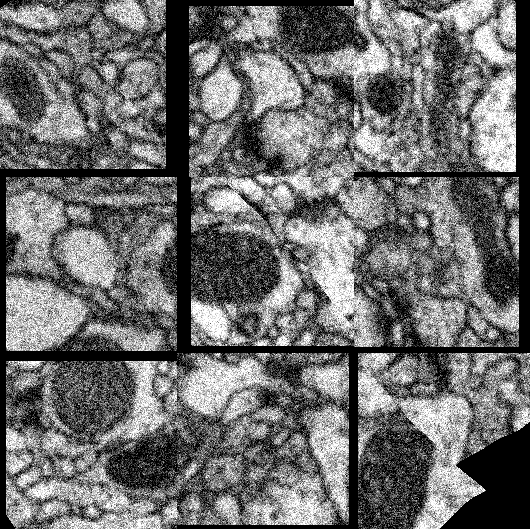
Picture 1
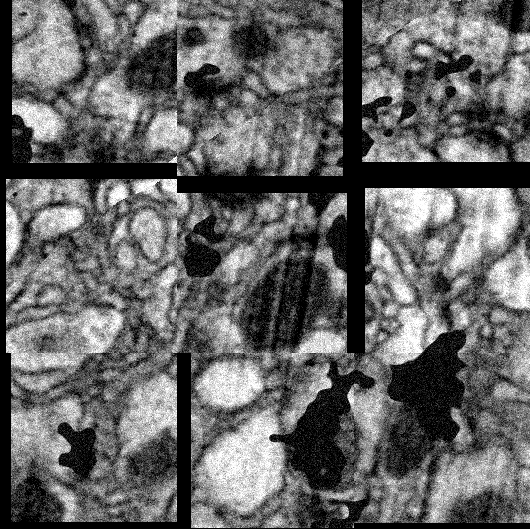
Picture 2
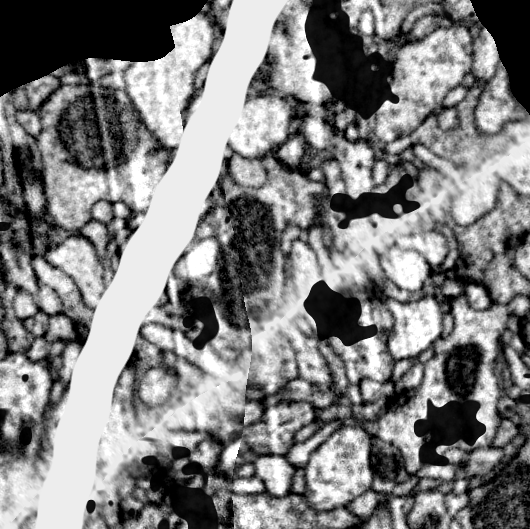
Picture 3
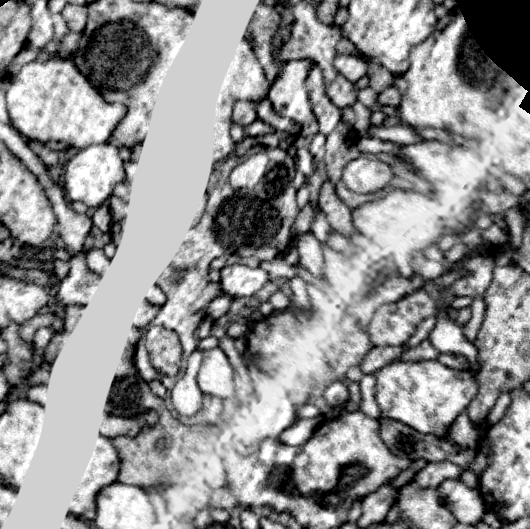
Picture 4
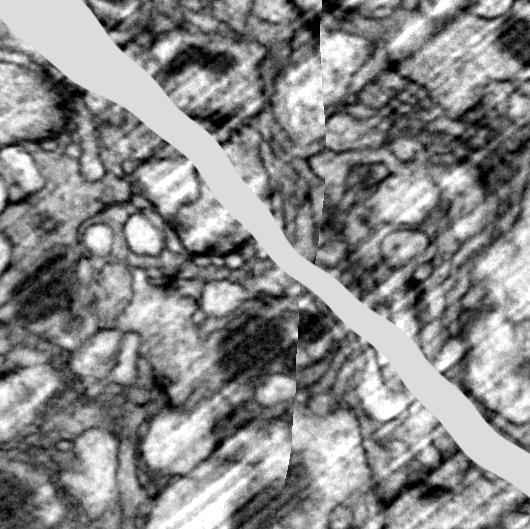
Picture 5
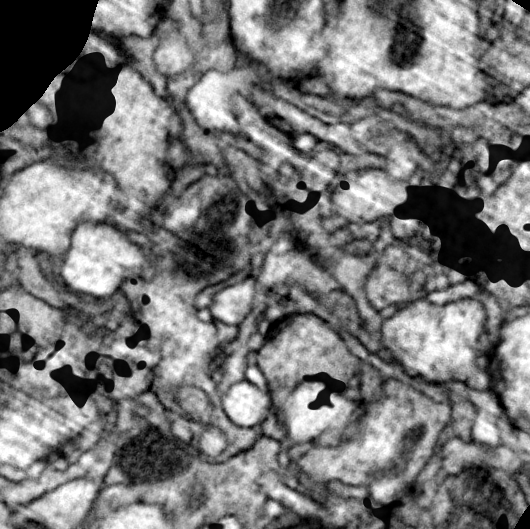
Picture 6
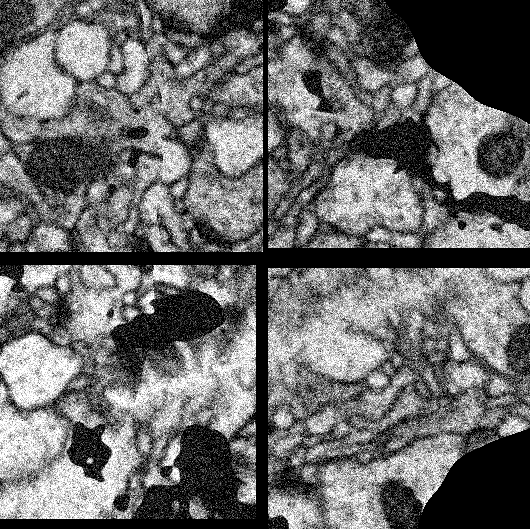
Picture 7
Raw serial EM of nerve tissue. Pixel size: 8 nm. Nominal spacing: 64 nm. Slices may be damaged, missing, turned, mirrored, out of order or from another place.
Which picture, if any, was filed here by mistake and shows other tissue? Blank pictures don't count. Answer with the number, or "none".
none

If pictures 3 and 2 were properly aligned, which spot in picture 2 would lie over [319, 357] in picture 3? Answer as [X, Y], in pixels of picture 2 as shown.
[292, 154]

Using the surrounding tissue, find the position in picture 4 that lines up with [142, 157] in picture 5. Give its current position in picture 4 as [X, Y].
[263, 450]

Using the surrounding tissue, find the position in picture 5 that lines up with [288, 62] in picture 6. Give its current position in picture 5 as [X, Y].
[480, 329]

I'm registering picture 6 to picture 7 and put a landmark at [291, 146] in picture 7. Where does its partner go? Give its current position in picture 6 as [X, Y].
[366, 397]

